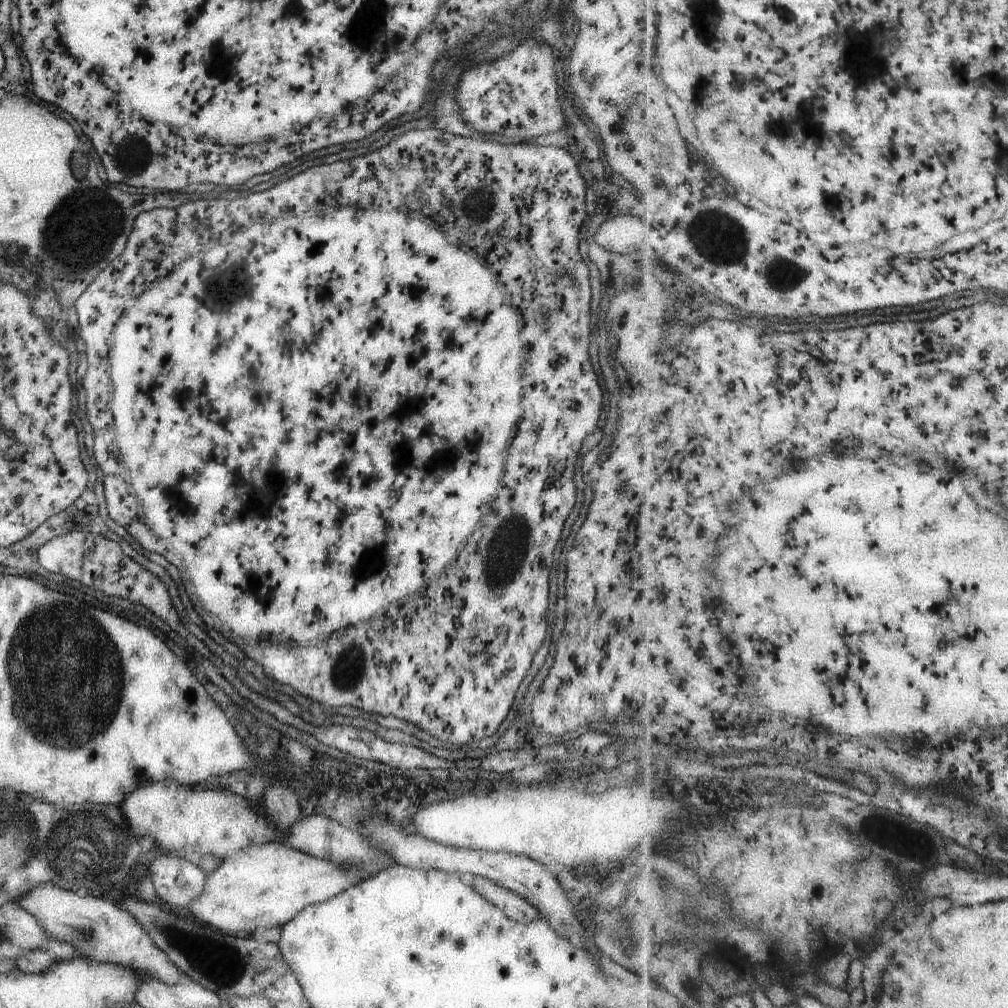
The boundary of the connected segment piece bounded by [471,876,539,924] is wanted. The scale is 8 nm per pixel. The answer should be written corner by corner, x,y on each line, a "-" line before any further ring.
474,876
471,888
496,906
511,921
519,924
527,924
537,917
536,908
530,905
524,898
515,895
513,891
486,879
485,877

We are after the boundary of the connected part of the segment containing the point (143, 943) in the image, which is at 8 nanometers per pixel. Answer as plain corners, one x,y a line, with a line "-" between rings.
37,883
13,901
37,919
47,937
69,944
77,953
89,959
146,970
153,979
166,985
174,985
183,976
143,932
138,921
111,901
70,891
55,883

